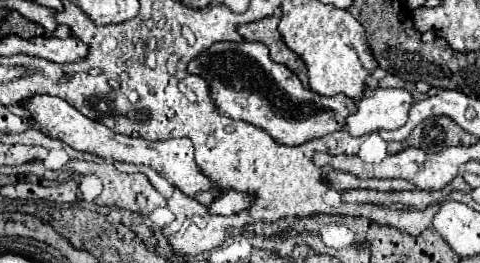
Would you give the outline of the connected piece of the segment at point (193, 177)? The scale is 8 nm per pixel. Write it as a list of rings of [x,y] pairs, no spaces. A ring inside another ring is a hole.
[[[35,95],[33,99],[23,103],[23,109],[27,109],[33,115],[37,127],[43,133],[47,133],[53,139],[65,141],[69,147],[73,147],[77,151],[95,153],[109,161],[149,165],[159,175],[163,175],[167,181],[171,181],[171,185],[175,185],[183,195],[197,199],[201,205],[205,205],[211,215],[237,215],[241,211],[251,209],[251,205],[255,203],[255,197],[251,193],[239,193],[235,189],[221,191],[219,185],[215,185],[211,181],[211,177],[203,175],[199,171],[199,167],[195,165],[193,143],[187,137],[167,139],[167,141],[147,141],[143,137],[119,135],[119,133],[113,133],[111,129],[107,129],[105,125],[87,119],[83,113],[79,113],[75,107],[71,107],[67,101],[63,101],[59,97],[51,97],[51,95]]]

